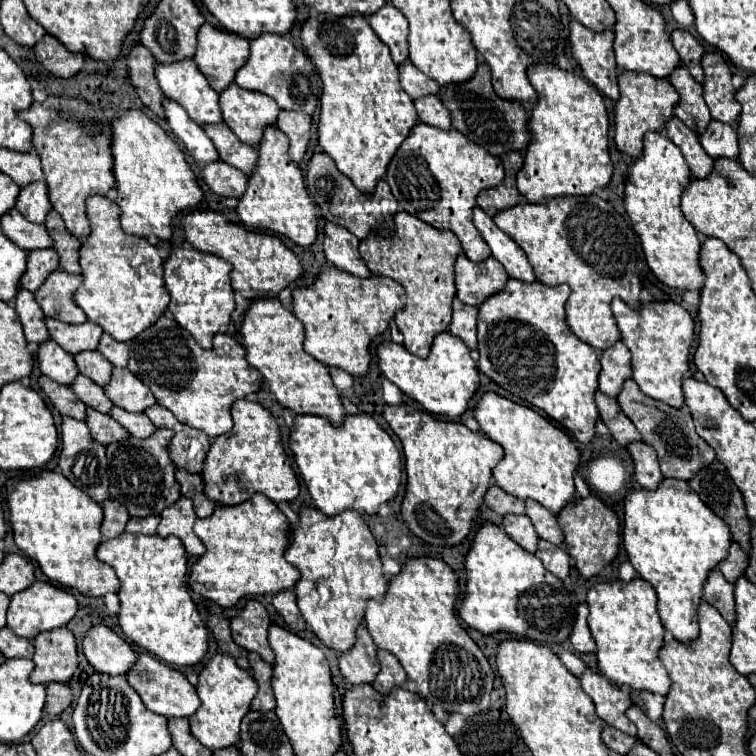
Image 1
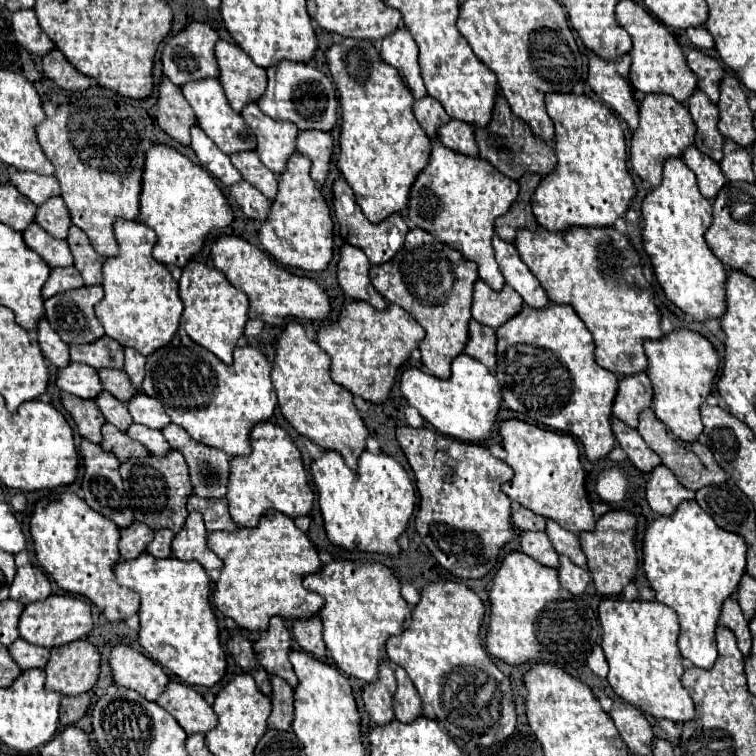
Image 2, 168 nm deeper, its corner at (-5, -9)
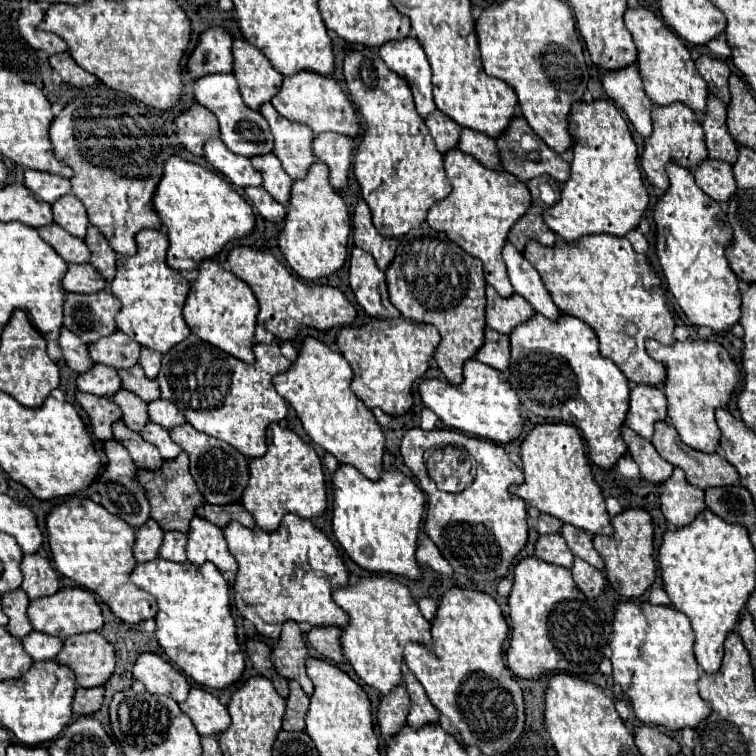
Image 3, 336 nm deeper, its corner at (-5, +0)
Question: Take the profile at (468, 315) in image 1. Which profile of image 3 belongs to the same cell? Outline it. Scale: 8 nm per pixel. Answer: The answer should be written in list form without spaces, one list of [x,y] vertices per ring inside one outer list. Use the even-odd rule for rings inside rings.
[[[487,327],[485,329],[485,345],[479,349],[475,359],[493,369],[505,371],[509,367],[509,337]]]

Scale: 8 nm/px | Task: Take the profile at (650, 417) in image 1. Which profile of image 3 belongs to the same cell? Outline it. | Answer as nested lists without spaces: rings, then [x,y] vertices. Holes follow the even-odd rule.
[[[657,423],[653,445],[665,461],[685,471],[687,481],[693,487],[699,487],[699,489],[729,487],[729,485],[735,485],[739,479],[737,469],[729,461],[721,459],[719,453],[705,455],[683,445],[673,425]]]

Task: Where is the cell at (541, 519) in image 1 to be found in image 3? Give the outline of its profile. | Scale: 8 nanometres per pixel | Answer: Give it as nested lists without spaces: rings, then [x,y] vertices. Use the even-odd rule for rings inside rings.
[[[563,525],[561,535],[565,537],[569,549],[573,551],[573,555],[581,557],[583,561],[587,561],[591,567],[595,569],[603,569],[603,559],[601,555],[593,549],[593,537],[589,533],[585,533],[583,529],[577,529],[573,525]]]

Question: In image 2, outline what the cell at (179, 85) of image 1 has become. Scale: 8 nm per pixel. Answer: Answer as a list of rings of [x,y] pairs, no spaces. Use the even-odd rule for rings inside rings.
[[[203,78],[203,80],[187,82],[185,86],[181,86],[181,92],[187,98],[187,102],[191,104],[193,112],[197,116],[197,124],[201,126],[201,130],[205,130],[205,134],[225,154],[235,154],[235,152],[243,152],[243,150],[255,150],[253,132],[247,128],[247,124],[241,120],[241,116],[233,108],[229,108],[229,102],[227,102],[227,98],[223,94],[223,88],[221,88],[217,78]]]

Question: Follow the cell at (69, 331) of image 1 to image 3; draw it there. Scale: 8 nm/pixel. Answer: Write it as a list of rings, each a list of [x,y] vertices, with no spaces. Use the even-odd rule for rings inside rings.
[[[117,331],[89,345],[89,353],[95,363],[103,363],[115,369],[129,369],[139,361],[141,345],[133,341],[129,335]]]

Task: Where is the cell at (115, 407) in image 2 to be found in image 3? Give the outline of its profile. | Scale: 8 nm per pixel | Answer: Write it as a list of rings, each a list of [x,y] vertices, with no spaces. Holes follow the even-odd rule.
[[[121,389],[119,393],[115,393],[113,401],[121,407],[123,421],[125,421],[125,425],[129,425],[129,429],[139,433],[149,423],[147,403],[141,401],[141,397],[137,397],[135,393],[129,393],[129,391]]]

